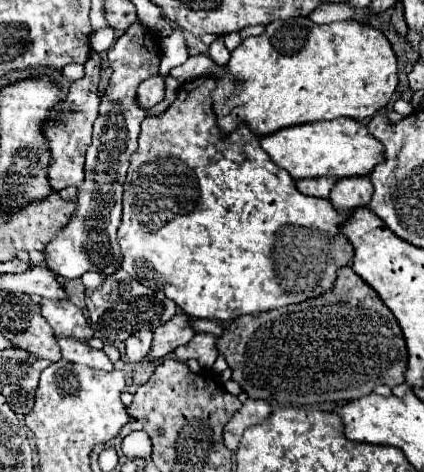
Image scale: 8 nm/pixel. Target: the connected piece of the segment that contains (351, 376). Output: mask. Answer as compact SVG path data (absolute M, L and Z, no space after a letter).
M342 267L334 289L316 299L234 319L224 327L216 347L232 369L232 379L250 399L278 401L284 405L342 403L370 395L376 385L396 387L404 383L408 361L406 343L396 317L382 303L376 291L352 271L352 267Z

